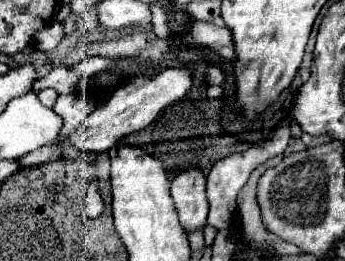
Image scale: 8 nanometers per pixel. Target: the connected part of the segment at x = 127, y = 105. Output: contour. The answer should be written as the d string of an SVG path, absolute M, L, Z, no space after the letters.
M168 67L168 69L160 69L160 73L154 73L150 77L136 77L126 85L118 87L112 99L106 105L94 109L76 131L66 135L62 141L56 139L32 153L22 155L18 163L20 167L36 167L36 165L58 161L62 157L62 145L74 145L78 151L94 153L108 151L116 139L122 139L134 131L148 127L164 107L168 107L174 101L180 101L190 91L190 87L192 87L192 71L188 67Z

